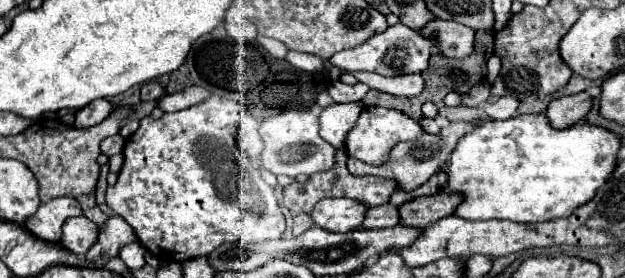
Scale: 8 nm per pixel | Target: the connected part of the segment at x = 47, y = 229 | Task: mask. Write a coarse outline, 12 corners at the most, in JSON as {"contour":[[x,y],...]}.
{"contour":[[72,197],[42,203],[24,225],[32,235],[58,243],[62,223],[82,215]]}

